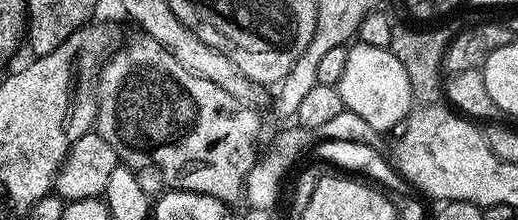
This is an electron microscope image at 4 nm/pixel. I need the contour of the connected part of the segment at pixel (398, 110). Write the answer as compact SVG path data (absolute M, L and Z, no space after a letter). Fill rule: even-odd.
M362 43L352 44L347 54L349 60L345 63L345 72L337 86L343 108L361 115L378 131L398 130L413 112L409 75L405 75L401 59L397 59L397 55L393 55L390 48L369 47Z

